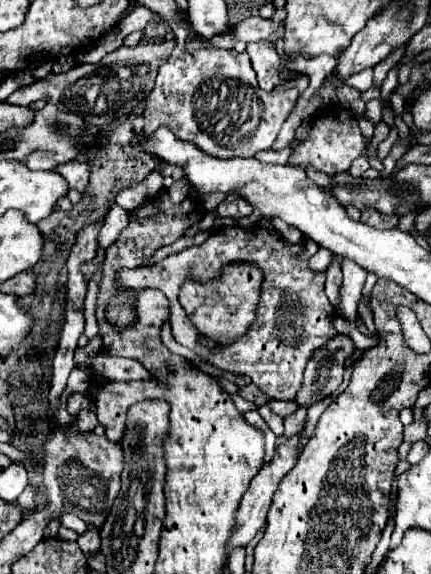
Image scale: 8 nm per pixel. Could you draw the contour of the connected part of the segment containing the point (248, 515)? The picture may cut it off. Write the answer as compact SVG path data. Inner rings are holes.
M302 428L298 434L294 434L292 438L288 438L282 446L278 446L274 458L272 458L268 464L262 466L262 470L256 474L256 478L252 478L250 488L248 488L248 492L244 494L244 498L242 498L242 502L240 502L240 508L238 508L238 514L236 514L236 528L234 528L232 538L230 538L230 542L228 542L228 552L230 552L232 548L236 548L236 546L246 546L246 544L256 536L256 532L266 526L266 514L268 514L268 508L270 508L270 502L272 502L272 496L274 496L278 484L280 484L280 480L282 480L282 478L296 466L296 462L298 462L300 438L302 438L302 436L304 436L304 428Z

